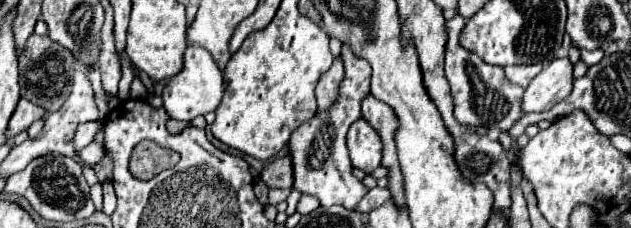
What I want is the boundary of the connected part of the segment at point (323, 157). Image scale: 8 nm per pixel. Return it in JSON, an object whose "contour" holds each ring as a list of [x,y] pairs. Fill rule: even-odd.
{"contour":[[[342,44],[342,60],[344,60],[344,80],[338,88],[338,98],[332,102],[332,106],[324,112],[316,112],[310,122],[304,122],[288,142],[288,150],[292,156],[292,170],[294,170],[294,190],[302,194],[316,196],[320,200],[322,208],[340,204],[344,208],[354,208],[364,194],[368,192],[364,184],[352,176],[352,162],[348,158],[346,150],[346,132],[348,126],[352,126],[356,120],[362,118],[360,104],[370,94],[370,64],[358,56],[352,54],[348,44]],[[308,162],[318,162],[314,166],[308,166]]]}

